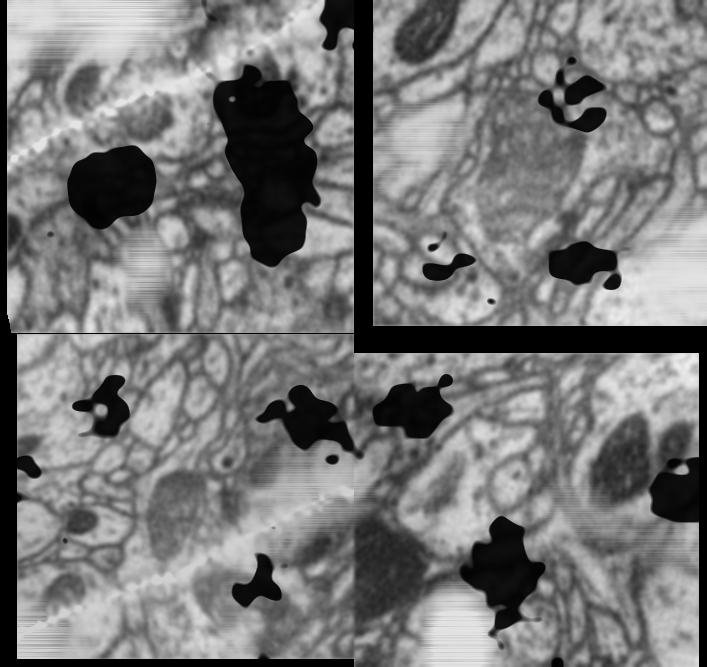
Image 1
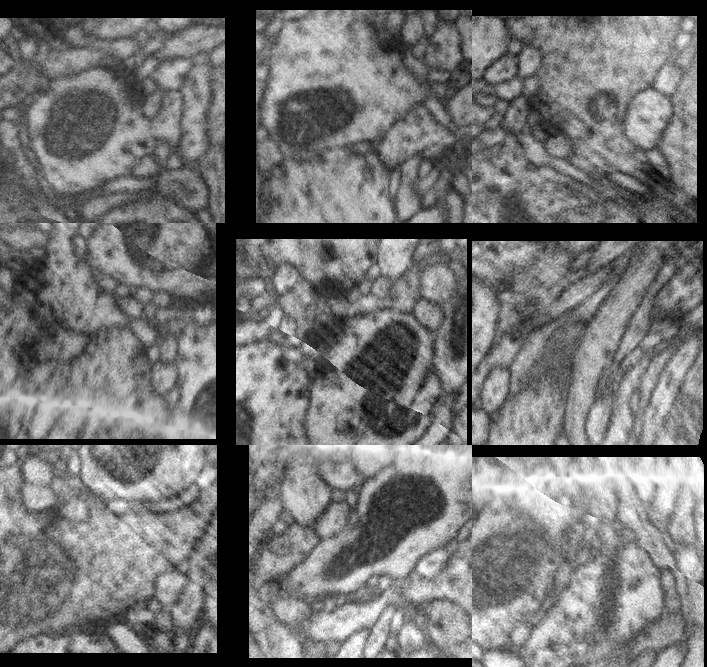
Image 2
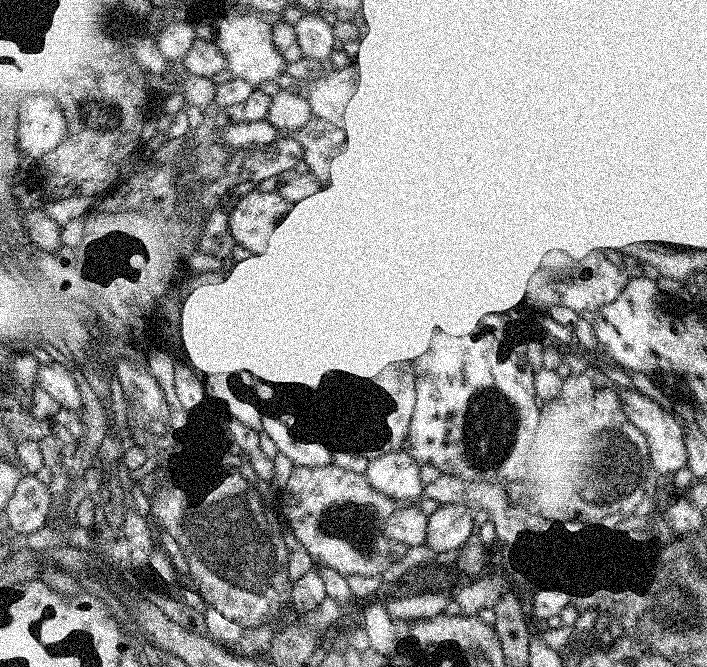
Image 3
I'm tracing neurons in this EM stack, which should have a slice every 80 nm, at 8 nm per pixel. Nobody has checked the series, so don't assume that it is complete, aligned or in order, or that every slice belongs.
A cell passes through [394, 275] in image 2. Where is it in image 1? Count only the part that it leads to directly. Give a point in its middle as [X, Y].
[94, 526]

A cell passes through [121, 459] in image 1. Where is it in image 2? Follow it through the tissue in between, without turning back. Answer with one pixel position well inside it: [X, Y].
[465, 107]

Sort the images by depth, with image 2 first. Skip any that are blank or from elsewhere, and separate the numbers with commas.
2, 3, 1

